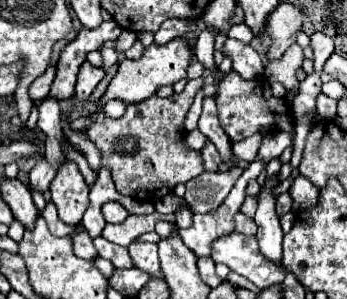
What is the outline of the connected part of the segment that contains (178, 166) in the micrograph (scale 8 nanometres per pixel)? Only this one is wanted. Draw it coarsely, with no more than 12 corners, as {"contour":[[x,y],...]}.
{"contour":[[203,80],[89,114],[123,196],[157,202],[205,170],[183,144]]}

